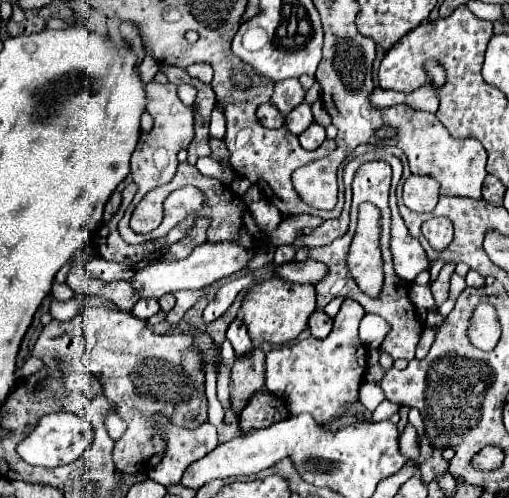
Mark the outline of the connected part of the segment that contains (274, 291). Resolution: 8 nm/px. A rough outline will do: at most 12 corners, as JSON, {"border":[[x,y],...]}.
{"border":[[283,279],[255,283],[243,303],[253,343],[283,345],[309,321],[331,333],[315,311],[315,287]]}

